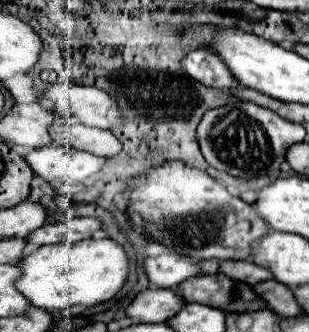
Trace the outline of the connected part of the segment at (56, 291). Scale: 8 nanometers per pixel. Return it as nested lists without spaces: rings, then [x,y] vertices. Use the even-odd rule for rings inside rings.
[[[87,239],[77,243],[57,243],[57,245],[43,245],[37,251],[25,255],[25,259],[19,263],[21,277],[19,277],[19,291],[31,301],[31,305],[55,311],[55,309],[67,309],[71,305],[99,305],[109,299],[113,299],[119,289],[125,285],[129,277],[129,257],[123,251],[123,247],[113,239]]]

